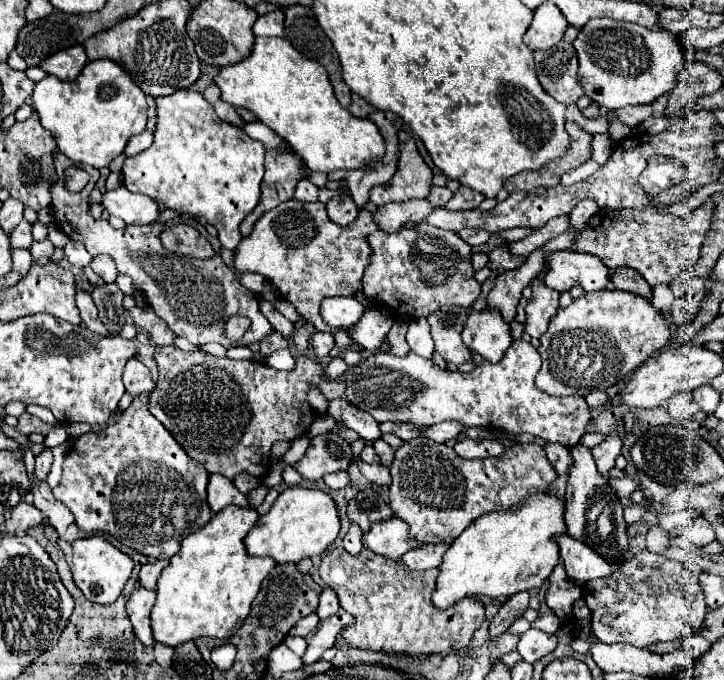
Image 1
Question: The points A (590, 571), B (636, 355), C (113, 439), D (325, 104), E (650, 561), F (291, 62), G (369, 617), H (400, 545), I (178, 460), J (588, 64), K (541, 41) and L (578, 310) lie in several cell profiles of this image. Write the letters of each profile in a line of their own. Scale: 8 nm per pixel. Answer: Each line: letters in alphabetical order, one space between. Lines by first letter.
A
B L
C I
D F
E
G
H
J
K

